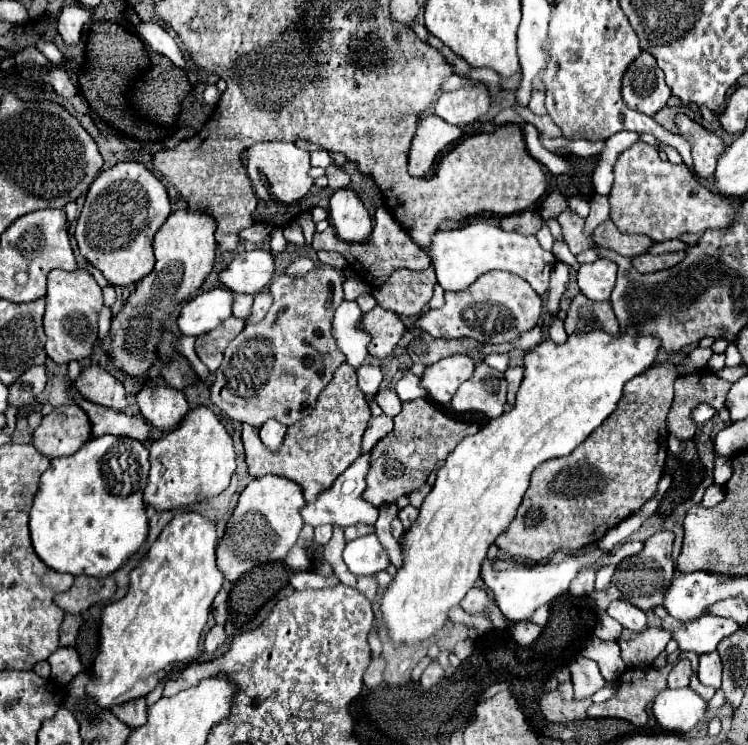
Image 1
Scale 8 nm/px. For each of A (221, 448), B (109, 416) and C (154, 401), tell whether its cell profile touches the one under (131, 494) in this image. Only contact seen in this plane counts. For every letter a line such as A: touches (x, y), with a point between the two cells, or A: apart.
A: touches (147, 478)
B: touches (120, 435)
C: apart

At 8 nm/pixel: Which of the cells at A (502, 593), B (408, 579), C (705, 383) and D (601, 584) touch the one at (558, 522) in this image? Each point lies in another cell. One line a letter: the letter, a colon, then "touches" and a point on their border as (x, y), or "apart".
A: touches (558, 551)
B: touches (572, 451)
C: touches (670, 407)
D: apart

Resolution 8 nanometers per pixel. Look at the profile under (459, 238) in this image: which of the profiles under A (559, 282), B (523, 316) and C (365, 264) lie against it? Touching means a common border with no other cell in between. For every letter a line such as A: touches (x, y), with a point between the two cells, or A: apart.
A: touches (549, 279)
B: touches (502, 270)
C: touches (429, 256)

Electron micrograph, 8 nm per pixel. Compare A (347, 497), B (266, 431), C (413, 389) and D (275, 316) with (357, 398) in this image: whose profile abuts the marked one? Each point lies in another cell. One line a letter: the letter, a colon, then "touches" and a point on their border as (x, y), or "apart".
A: touches (335, 480)
B: touches (268, 448)
C: apart
D: touches (317, 396)

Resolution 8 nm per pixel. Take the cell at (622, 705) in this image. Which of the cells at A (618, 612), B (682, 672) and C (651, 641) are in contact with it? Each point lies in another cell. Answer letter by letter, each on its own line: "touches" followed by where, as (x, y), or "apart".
A: apart
B: touches (668, 675)
C: touches (639, 667)

